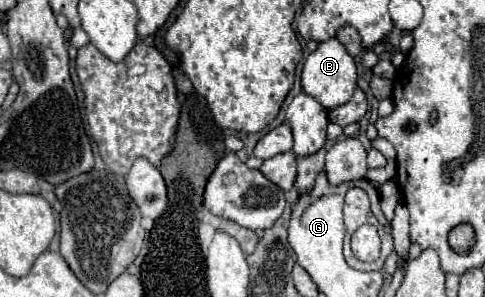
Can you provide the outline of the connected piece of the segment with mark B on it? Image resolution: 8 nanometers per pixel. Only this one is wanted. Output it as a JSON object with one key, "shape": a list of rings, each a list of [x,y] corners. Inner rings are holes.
{"shape":[[[329,39],[329,41],[319,43],[317,49],[305,59],[303,73],[301,73],[301,87],[307,95],[315,97],[325,109],[333,109],[337,105],[347,103],[357,87],[355,59],[347,53],[347,49],[337,39]]]}

